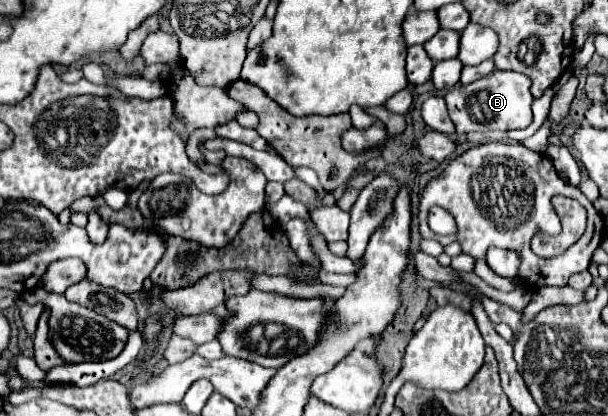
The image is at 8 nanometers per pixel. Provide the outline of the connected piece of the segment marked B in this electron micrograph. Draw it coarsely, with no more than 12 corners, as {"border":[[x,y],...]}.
{"border":[[493,70],[445,94],[457,134],[523,130],[531,80]]}

